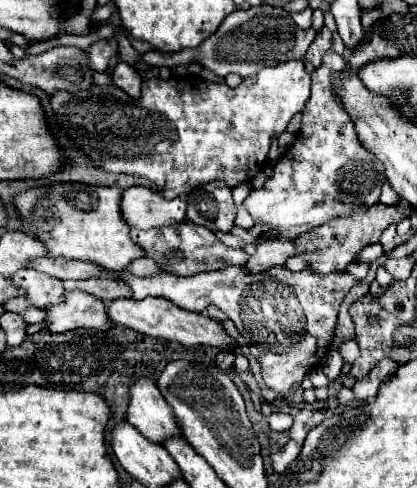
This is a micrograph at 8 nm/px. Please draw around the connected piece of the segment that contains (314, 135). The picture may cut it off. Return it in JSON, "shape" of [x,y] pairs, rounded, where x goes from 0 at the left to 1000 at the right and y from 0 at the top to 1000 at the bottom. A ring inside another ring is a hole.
{"shape":[[[799,100],[779,109],[770,137],[751,145],[746,199],[727,223],[727,252],[703,297],[655,342],[655,363],[583,412],[612,453],[650,457],[674,477],[669,490],[707,490],[794,449],[837,441],[847,424],[909,416],[918,338],[861,293],[837,236],[794,191],[794,145],[823,133],[823,117]]]}

